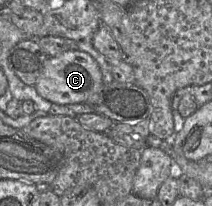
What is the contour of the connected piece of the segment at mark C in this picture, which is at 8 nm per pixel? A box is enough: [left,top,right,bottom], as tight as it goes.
[34,49,103,104]

